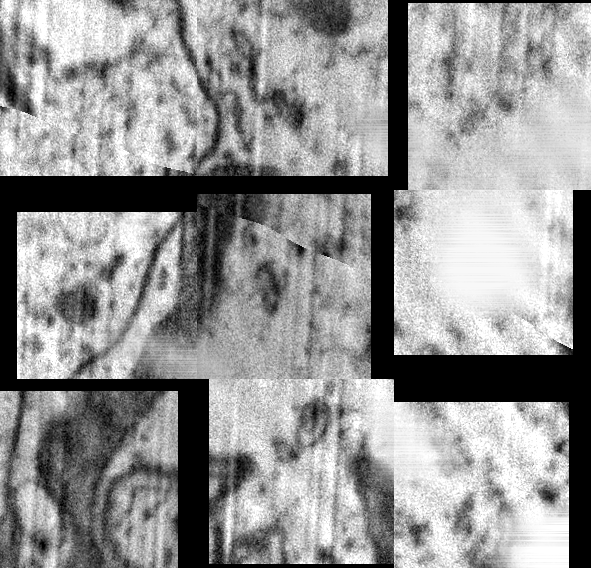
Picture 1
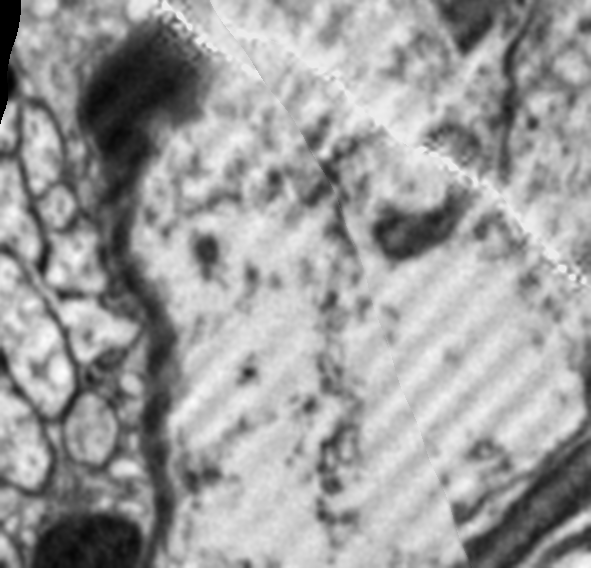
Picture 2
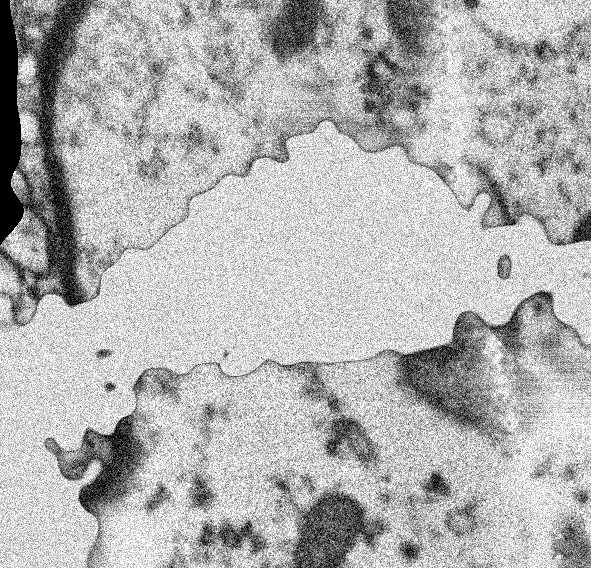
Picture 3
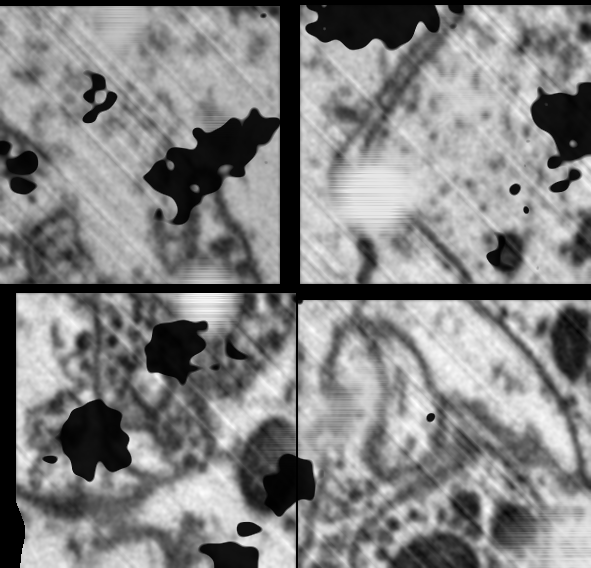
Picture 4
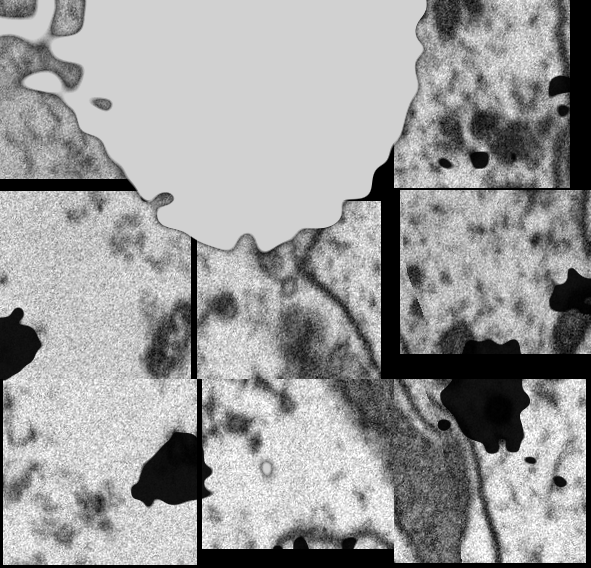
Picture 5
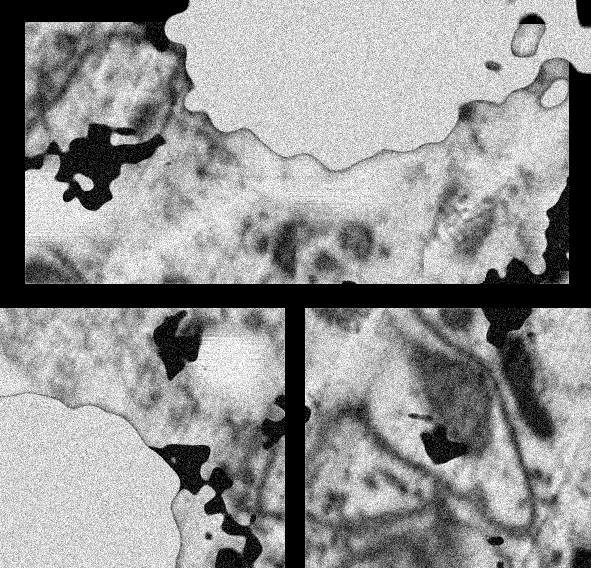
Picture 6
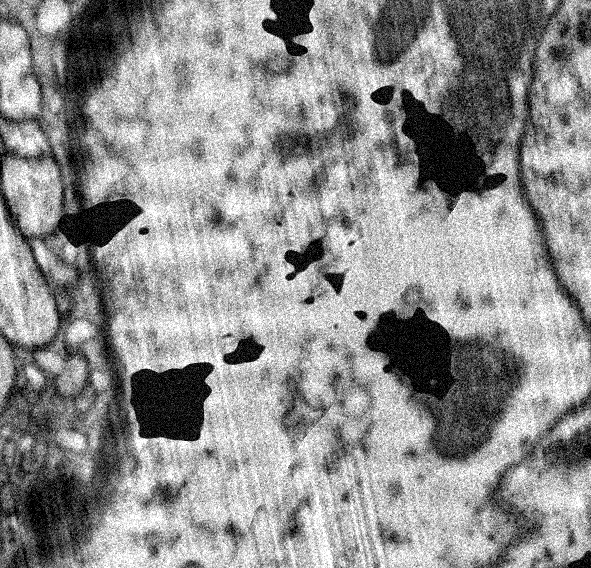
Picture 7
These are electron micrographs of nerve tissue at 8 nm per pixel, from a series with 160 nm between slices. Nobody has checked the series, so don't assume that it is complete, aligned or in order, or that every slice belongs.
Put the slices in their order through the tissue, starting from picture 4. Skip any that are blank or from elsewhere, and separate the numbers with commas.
4, 6, 5, 1, 3, 7, 2

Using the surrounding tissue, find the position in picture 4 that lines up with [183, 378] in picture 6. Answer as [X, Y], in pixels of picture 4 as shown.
[304, 15]

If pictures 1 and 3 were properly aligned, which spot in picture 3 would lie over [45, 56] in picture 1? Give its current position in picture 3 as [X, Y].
[575, 23]

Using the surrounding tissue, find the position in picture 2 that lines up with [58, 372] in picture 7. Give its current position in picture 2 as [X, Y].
[64, 425]

